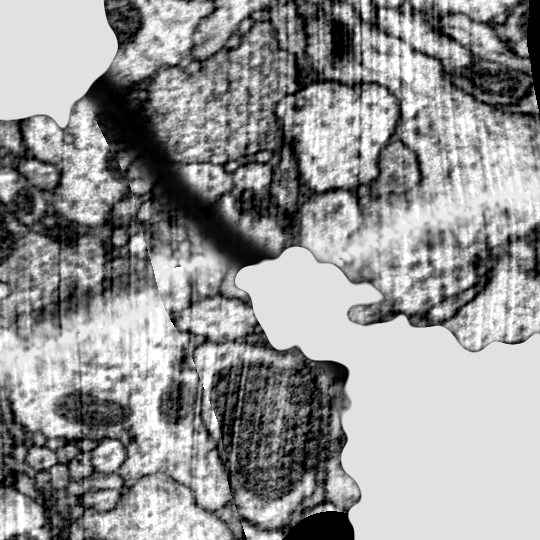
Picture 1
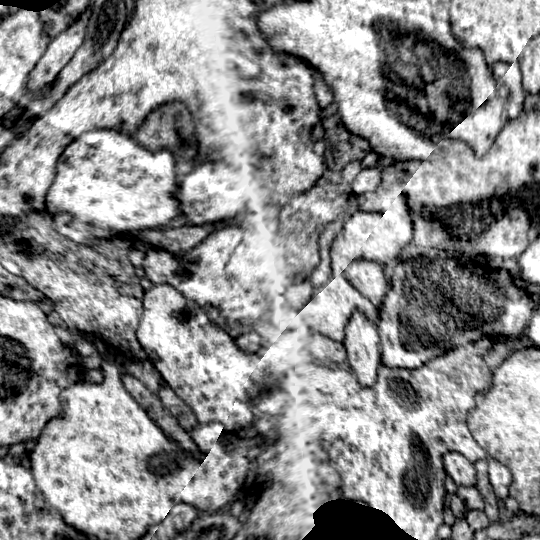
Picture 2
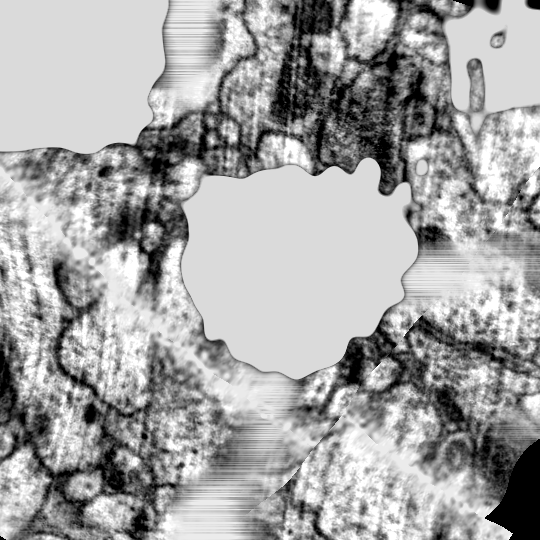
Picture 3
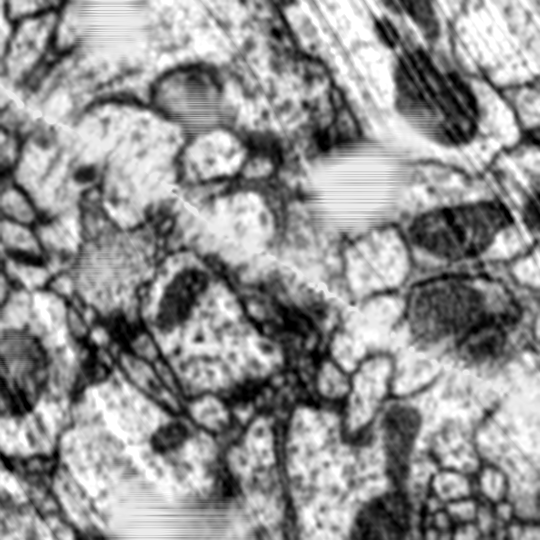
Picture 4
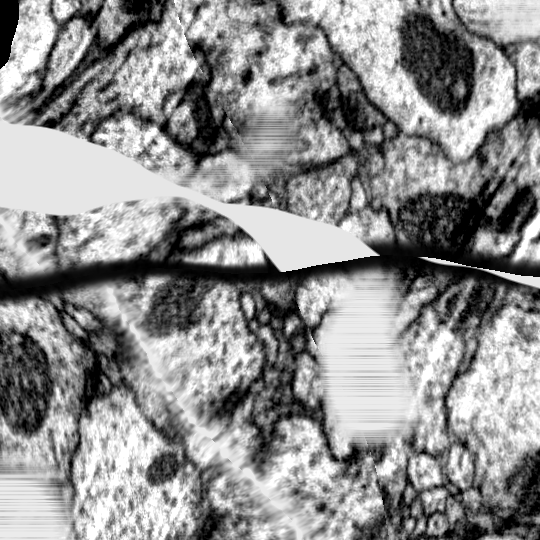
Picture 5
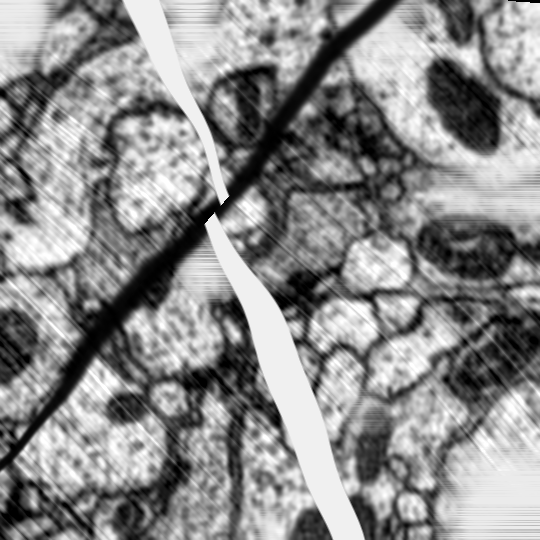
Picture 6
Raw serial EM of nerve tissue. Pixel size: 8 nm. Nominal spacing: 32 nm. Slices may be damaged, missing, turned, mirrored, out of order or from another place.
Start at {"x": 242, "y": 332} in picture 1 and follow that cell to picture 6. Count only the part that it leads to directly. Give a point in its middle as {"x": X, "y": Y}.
{"x": 343, "y": 377}

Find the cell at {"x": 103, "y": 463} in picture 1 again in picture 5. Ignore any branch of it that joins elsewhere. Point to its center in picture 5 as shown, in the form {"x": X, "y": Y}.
{"x": 424, "y": 472}

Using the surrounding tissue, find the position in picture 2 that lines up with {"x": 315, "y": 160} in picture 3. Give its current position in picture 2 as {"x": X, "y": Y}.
{"x": 396, "y": 262}

